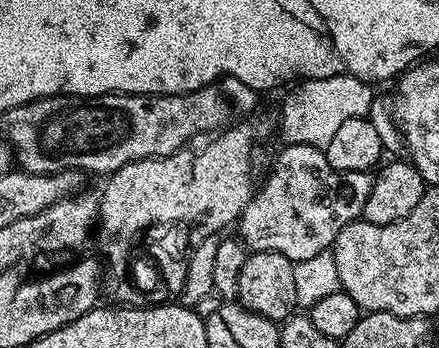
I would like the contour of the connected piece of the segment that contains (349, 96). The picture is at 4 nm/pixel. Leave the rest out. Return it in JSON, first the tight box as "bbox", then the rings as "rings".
{"bbox":[281,75,374,151],"rings":[[[352,75],[302,80],[285,101],[281,115],[283,141],[286,144],[309,145],[325,151],[342,122],[366,118],[373,103],[374,91],[362,79]]]}

